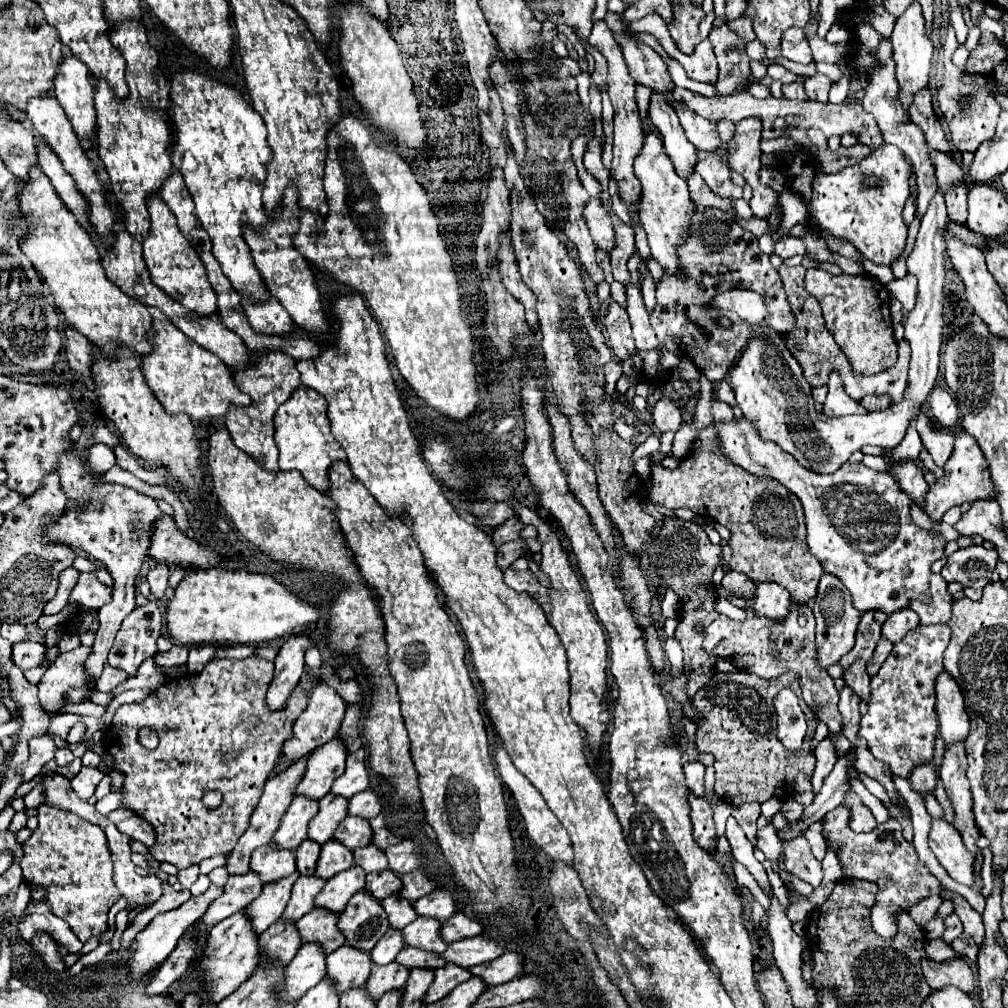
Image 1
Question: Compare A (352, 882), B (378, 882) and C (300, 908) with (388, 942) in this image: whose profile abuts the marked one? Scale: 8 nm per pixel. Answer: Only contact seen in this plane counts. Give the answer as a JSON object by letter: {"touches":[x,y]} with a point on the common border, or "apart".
{"A":"apart","B":"apart","C":"apart"}

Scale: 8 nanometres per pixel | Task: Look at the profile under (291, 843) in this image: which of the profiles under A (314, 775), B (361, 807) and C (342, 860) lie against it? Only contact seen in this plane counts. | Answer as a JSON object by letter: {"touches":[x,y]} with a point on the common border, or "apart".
{"A":{"touches":[305,798]},"B":"apart","C":"apart"}

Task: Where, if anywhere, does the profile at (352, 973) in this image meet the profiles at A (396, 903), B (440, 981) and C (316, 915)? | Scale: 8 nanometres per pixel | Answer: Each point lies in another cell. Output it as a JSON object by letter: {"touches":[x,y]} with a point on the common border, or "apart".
{"A":"apart","B":"apart","C":{"touches":[335,950]}}

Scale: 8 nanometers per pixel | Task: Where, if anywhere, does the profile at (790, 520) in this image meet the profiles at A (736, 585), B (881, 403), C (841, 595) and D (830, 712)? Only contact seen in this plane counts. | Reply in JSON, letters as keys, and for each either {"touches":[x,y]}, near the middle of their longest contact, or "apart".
{"A":{"touches":[745,574]},"B":"apart","C":{"touches":[817,588]},"D":{"touches":[801,603]}}

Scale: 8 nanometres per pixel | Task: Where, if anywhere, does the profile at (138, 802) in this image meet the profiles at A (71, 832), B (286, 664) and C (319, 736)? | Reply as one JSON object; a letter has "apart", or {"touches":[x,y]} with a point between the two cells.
{"A":"apart","B":{"touches":[268,688]},"C":{"touches":[292,726]}}

